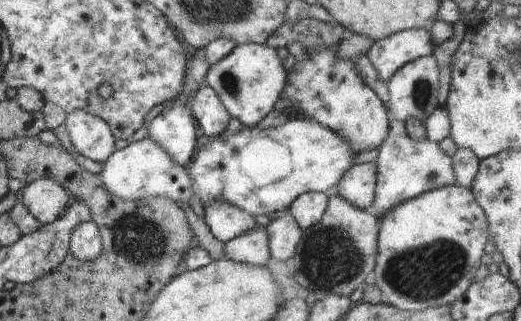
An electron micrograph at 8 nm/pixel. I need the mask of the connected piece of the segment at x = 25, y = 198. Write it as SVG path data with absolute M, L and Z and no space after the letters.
M49 177L33 180L23 188L21 201L41 226L63 217L73 201L69 191Z

